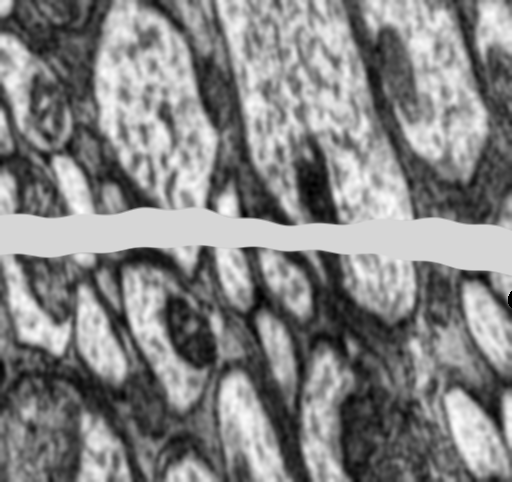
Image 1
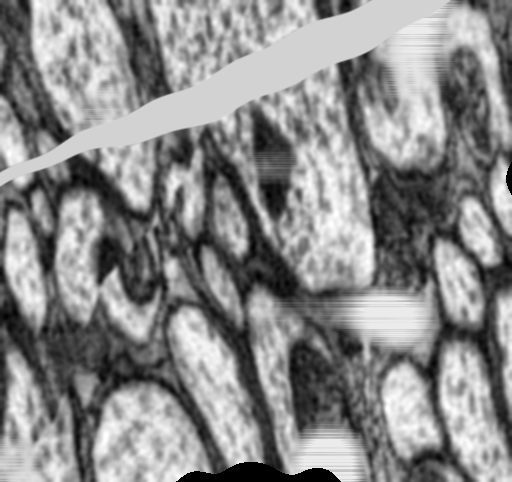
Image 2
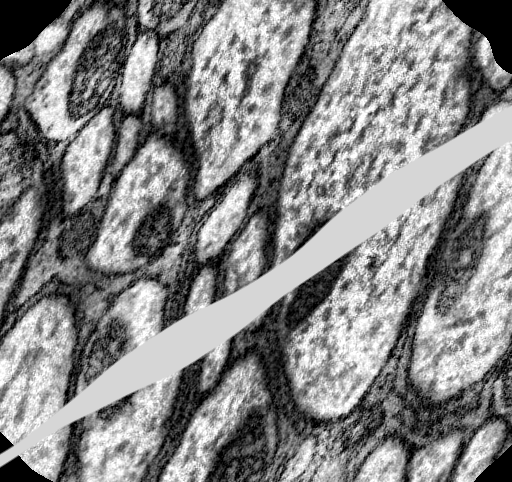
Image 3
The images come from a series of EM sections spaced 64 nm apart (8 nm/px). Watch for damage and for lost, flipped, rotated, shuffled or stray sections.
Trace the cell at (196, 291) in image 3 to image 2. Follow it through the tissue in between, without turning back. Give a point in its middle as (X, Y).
(222, 283)

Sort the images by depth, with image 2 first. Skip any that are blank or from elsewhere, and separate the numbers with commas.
2, 1, 3

